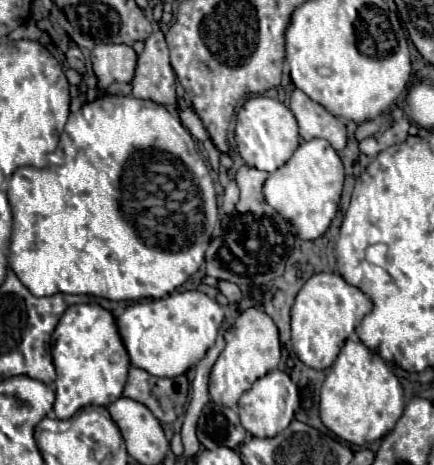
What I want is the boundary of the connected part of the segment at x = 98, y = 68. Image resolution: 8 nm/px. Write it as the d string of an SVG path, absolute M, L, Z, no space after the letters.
M102 44L90 52L92 72L98 78L98 90L112 82L130 82L136 68L136 52L126 44Z

